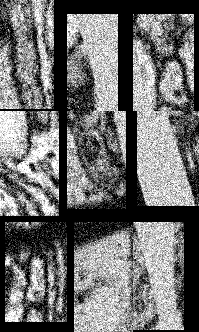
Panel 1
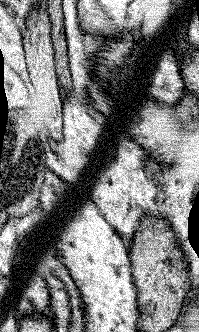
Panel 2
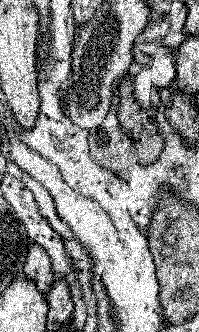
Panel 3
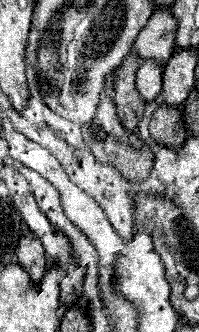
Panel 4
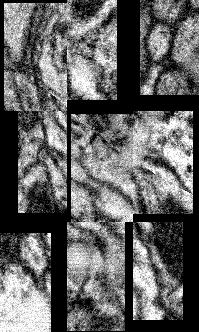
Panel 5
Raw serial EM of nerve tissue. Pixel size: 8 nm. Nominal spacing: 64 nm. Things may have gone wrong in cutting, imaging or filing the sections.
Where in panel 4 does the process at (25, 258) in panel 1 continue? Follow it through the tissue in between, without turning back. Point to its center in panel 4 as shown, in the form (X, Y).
(31, 257)

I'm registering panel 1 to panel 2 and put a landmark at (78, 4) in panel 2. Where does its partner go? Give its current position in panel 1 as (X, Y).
(45, 10)

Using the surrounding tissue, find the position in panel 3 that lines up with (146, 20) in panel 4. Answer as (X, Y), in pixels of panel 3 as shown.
(146, 18)

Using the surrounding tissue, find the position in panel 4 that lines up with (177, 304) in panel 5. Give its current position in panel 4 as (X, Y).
(193, 296)

